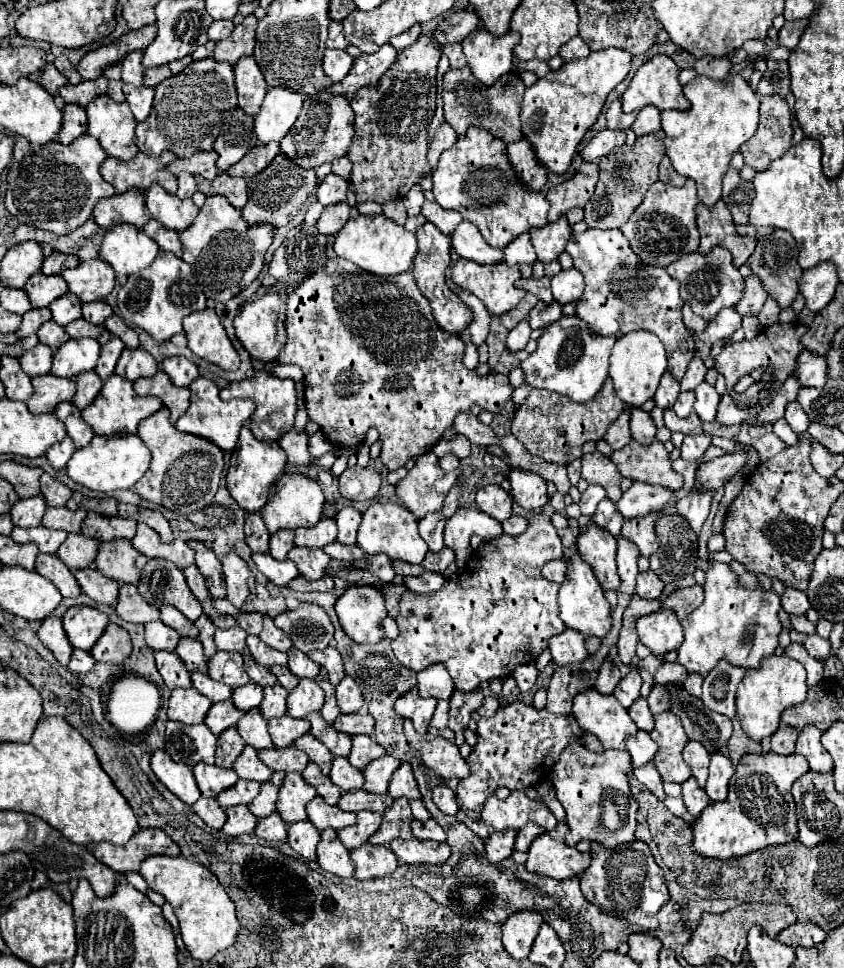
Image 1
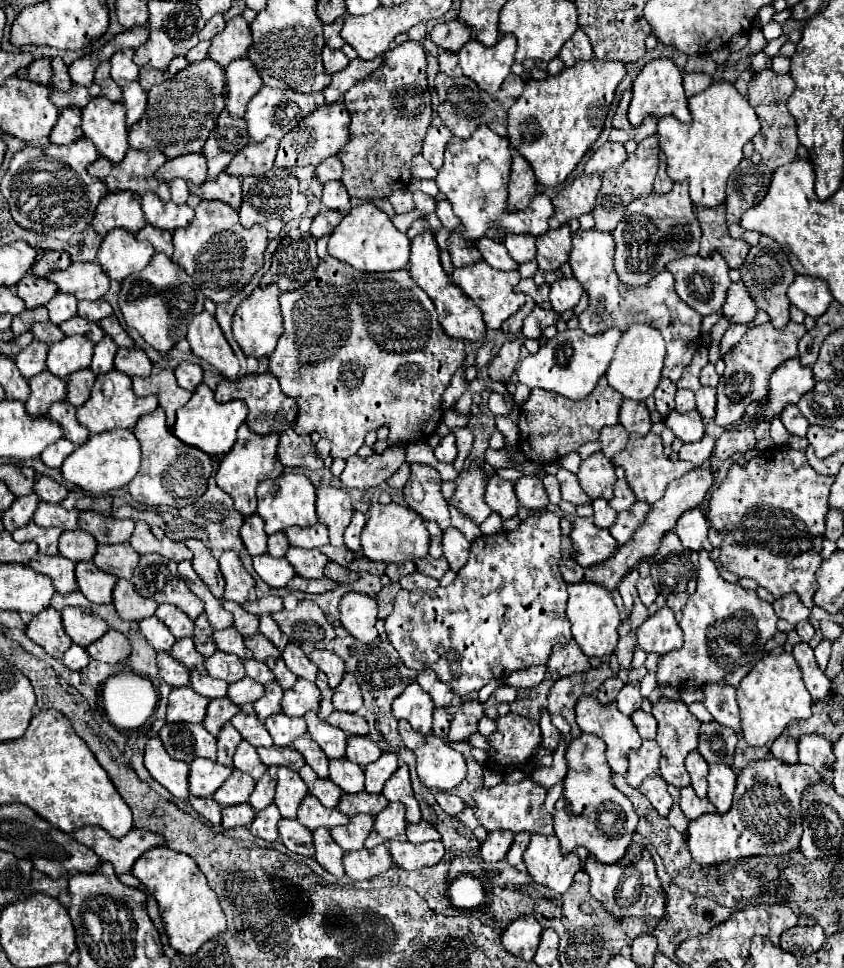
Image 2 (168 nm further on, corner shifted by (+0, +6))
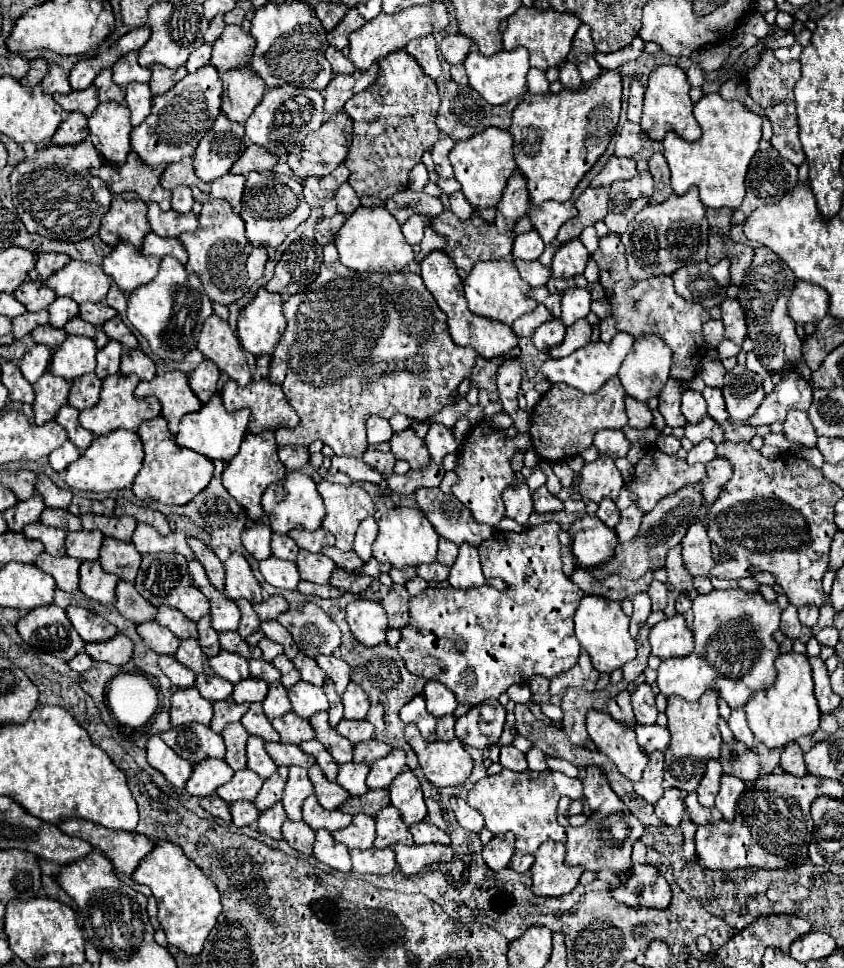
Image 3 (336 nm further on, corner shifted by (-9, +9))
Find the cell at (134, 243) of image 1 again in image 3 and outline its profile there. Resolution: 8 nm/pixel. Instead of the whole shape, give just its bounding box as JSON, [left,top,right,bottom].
[102,242,160,292]

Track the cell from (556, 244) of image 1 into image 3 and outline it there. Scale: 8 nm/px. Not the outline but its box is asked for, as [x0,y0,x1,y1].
[552,238,590,278]

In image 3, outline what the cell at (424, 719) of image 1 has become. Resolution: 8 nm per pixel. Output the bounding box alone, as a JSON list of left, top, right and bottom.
[400,694,436,742]

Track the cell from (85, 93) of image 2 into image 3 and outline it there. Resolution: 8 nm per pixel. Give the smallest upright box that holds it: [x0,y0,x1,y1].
[54,86,100,116]

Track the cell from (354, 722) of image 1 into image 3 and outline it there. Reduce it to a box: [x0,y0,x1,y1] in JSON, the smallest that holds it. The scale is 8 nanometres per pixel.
[336,718,374,744]

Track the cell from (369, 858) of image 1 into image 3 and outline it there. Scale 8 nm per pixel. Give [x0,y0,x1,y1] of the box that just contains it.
[350,848,396,874]

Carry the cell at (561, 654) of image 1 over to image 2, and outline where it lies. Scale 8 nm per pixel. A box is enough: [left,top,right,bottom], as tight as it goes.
[547,641,589,677]

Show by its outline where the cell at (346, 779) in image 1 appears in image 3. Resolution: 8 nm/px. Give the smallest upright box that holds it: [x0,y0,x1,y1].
[338,762,370,796]

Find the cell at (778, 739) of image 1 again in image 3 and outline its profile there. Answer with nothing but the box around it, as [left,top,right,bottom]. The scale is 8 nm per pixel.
[780,742,806,776]

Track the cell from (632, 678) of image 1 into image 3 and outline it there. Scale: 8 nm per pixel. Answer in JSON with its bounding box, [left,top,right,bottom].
[632,682,658,724]

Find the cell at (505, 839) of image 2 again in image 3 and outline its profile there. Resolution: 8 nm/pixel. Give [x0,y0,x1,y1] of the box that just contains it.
[484,834,514,870]

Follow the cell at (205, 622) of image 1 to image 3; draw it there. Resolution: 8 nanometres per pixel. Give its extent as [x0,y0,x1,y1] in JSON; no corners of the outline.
[196,616,220,658]

